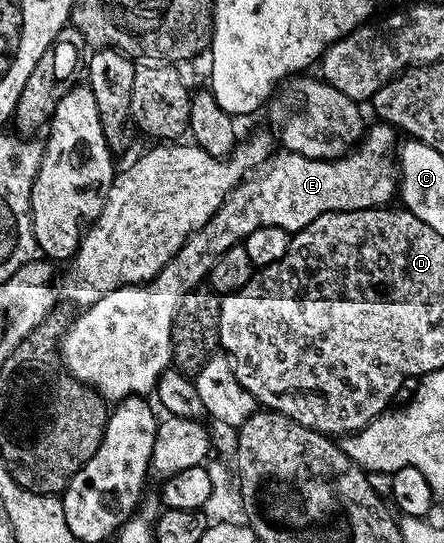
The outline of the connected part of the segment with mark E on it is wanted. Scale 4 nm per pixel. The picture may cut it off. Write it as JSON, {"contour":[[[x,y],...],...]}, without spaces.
{"contour":[[[374,123],[355,149],[338,159],[308,158],[280,151],[255,168],[154,279],[116,289],[78,313],[74,324],[69,324],[60,336],[64,348],[60,355],[62,366],[71,377],[93,387],[107,401],[121,401],[129,395],[149,396],[157,388],[162,372],[172,363],[170,334],[176,313],[185,304],[186,295],[209,278],[216,261],[228,249],[239,246],[263,226],[284,229],[293,235],[326,212],[383,207],[395,198],[396,167],[391,160],[388,162],[388,154],[391,156],[397,148],[398,133],[388,123]]]}

